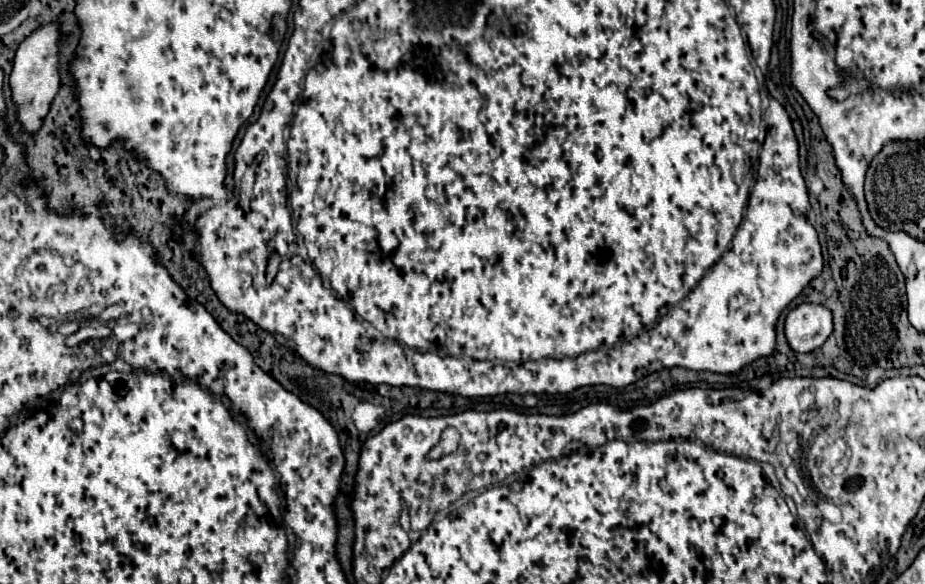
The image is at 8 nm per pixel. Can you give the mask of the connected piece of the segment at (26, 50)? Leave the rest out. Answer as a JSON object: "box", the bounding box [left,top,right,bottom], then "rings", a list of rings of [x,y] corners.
{"box":[10,23,60,135],"rings":[[[50,23],[34,31],[28,39],[24,39],[16,51],[12,73],[10,73],[10,91],[12,101],[16,103],[16,115],[22,131],[34,135],[42,127],[46,113],[50,111],[50,103],[60,87],[58,75],[58,25]]]}

